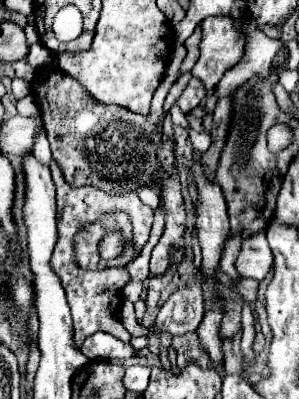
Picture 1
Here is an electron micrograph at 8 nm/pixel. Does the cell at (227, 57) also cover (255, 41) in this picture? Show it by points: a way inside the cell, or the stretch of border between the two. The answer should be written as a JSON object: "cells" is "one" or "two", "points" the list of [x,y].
{"cells":"two","points":[[213,92],[222,76],[241,61],[245,48],[245,36],[243,34]]}

